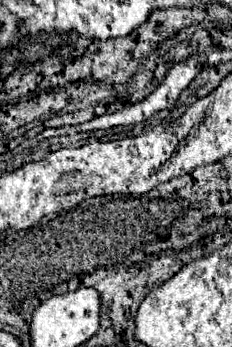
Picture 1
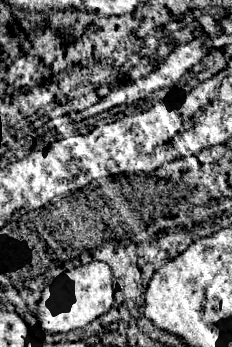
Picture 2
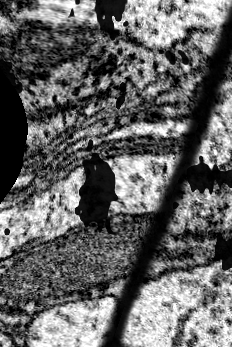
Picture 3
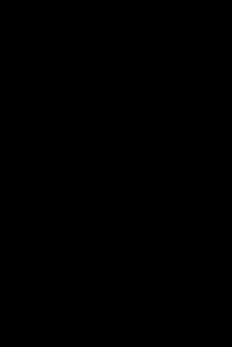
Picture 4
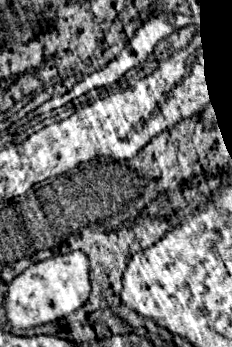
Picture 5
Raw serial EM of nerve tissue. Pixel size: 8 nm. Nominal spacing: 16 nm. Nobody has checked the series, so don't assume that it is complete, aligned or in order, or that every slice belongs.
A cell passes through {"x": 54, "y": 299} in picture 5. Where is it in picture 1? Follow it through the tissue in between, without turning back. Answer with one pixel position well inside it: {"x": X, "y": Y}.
{"x": 56, "y": 328}

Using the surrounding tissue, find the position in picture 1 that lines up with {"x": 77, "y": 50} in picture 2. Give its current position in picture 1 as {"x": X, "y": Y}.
{"x": 76, "y": 69}

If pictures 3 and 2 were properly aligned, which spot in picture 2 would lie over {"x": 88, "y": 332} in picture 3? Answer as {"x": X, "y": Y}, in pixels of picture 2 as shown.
{"x": 85, "y": 300}

